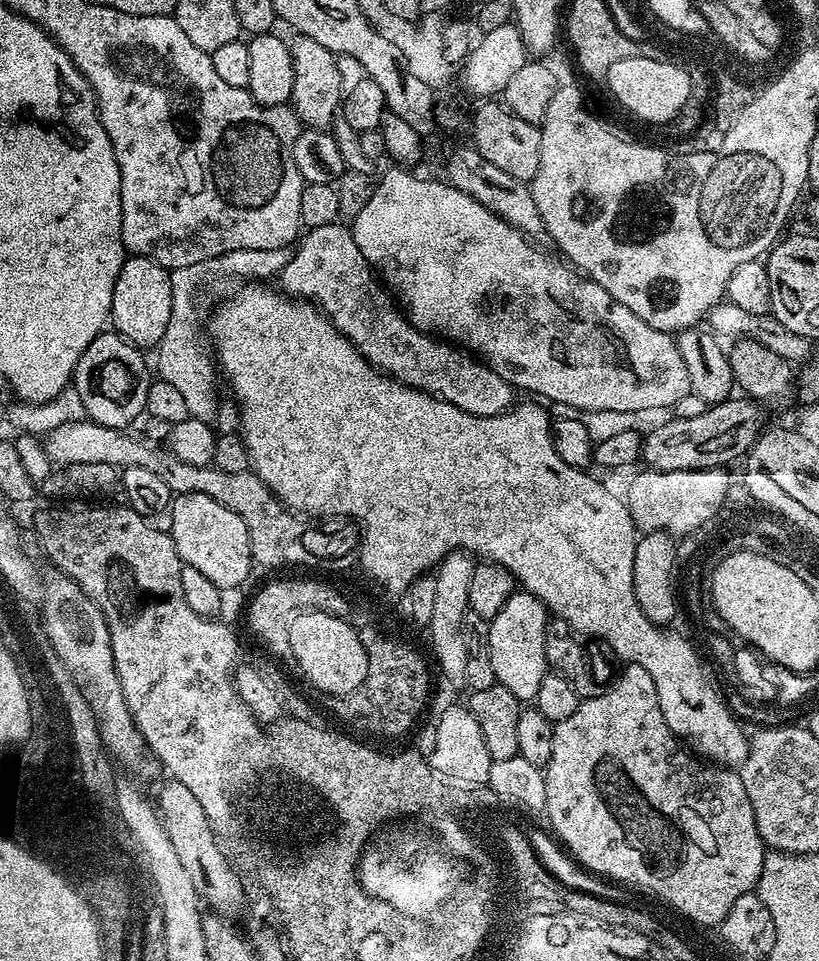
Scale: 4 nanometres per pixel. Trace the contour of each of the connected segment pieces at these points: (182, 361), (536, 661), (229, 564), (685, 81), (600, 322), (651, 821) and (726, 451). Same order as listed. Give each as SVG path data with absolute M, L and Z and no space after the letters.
M288 245L286 247L278 247L275 250L236 250L228 251L224 255L220 255L216 259L208 259L206 262L195 263L194 266L184 266L173 268L169 271L171 278L171 310L170 319L166 324L166 331L160 339L156 347L158 358L156 364L158 366L157 375L159 379L170 382L172 386L177 387L185 399L187 412L189 417L202 421L206 424L213 425L218 414L218 402L216 400L216 386L214 384L218 374L214 365L214 358L211 349L208 349L200 342L200 332L202 336L202 325L204 322L204 313L202 314L202 296L200 288L210 286L220 280L228 278L238 278L237 280L268 280L270 276L275 277L280 274L282 269L286 268L290 262L295 247Z
M518 590L487 625L488 657L490 666L494 666L496 682L506 686L506 690L522 702L535 701L538 686L542 686L542 678L549 671L544 633L549 619L548 609L537 596Z
M182 494L173 499L171 516L172 544L176 548L176 555L187 567L210 578L210 582L214 582L214 586L221 590L238 587L251 574L254 561L250 550L250 534L246 530L246 522L242 522L234 510L226 510L222 502L206 498L206 494Z
M633 54L630 58L622 58L622 62L614 62L606 74L606 85L612 91L612 96L632 116L645 120L648 124L661 124L667 126L674 117L689 107L688 99L692 96L692 80L689 69L679 68L672 63L657 63L645 54Z
M392 166L381 180L375 181L370 202L366 202L366 206L362 206L362 210L358 210L358 214L351 217L350 231L354 242L358 242L358 250L362 250L369 264L382 277L383 283L394 293L404 315L419 332L435 334L475 354L494 370L494 374L498 374L507 384L511 384L513 389L525 388L526 391L536 395L533 397L543 398L551 403L565 403L567 406L576 407L579 411L622 411L636 414L636 412L652 412L655 408L672 410L676 402L692 394L690 373L686 370L686 362L682 362L682 354L678 350L673 333L654 330L654 326L646 326L646 322L642 322L638 314L626 310L626 306L622 306L622 302L618 302L606 289L598 286L598 282L588 279L587 275L581 274L563 259L560 261L547 256L528 236L507 224L502 217L496 216L486 206L480 205L470 194L452 187L448 182L439 184L436 180L423 180L422 177L407 172L409 171L405 167Z
M624 664L624 673L609 686L608 689L597 691L595 696L581 699L578 710L570 714L570 718L559 721L553 727L554 750L550 750L550 758L543 769L546 782L546 806L544 812L552 823L551 831L557 841L587 871L612 882L624 886L637 884L648 892L653 892L660 900L665 900L672 908L677 908L684 916L689 916L696 924L712 924L719 926L726 914L738 898L753 891L759 885L762 874L762 862L766 855L766 847L759 836L758 826L754 822L754 810L750 806L750 798L746 798L746 786L742 786L739 771L728 766L713 766L703 759L697 758L676 735L670 730L668 720L662 718L660 705L660 688L654 686L654 678L650 672L642 670L637 664Z
M729 398L721 404L711 405L698 418L668 418L649 436L642 440L642 460L648 468L658 470L702 470L703 468L724 468L731 460L739 461L752 449L753 442L760 437L764 424L764 412L759 403L751 398Z

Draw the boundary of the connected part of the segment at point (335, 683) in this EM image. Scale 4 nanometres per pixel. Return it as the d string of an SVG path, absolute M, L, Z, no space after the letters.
M303 612L290 626L290 656L320 692L348 698L359 693L367 677L367 650L359 632L343 616Z

